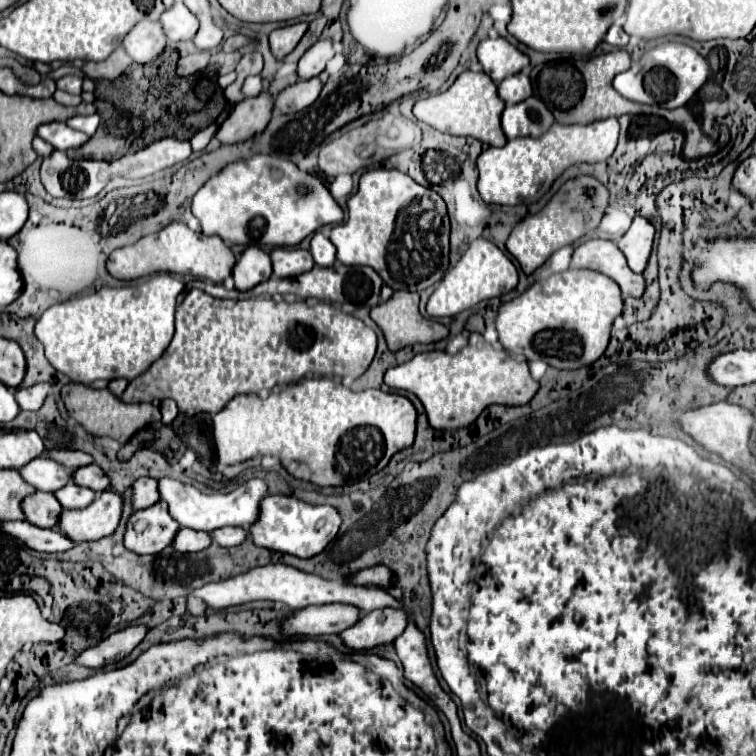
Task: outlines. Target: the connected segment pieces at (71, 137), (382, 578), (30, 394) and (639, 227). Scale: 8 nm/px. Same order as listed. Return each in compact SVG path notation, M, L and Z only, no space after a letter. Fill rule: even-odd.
M48 122L38 128L36 132L40 138L50 142L56 150L68 150L68 148L78 148L88 140L84 132L72 130L66 126L66 122Z
M370 568L366 572L358 572L356 576L352 576L352 584L388 588L388 584L392 584L392 578L388 576L388 570L384 568Z
M36 384L32 388L18 388L16 390L16 400L20 404L22 410L30 410L30 412L38 412L46 400L46 396L50 394L50 384Z
M636 216L630 230L616 242L616 246L626 256L630 270L642 272L648 262L652 242L654 242L654 226L646 218Z

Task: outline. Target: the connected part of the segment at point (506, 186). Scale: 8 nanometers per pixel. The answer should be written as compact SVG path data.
M604 118L592 124L564 126L554 122L540 138L514 138L502 148L488 148L478 158L478 192L486 204L532 204L542 198L552 182L572 164L602 162L618 144L618 120Z

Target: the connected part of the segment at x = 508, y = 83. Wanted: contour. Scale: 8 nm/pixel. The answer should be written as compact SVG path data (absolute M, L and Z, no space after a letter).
M524 72L506 76L500 84L498 84L498 94L506 104L518 104L520 100L526 100L532 96L532 84L530 84L530 76Z

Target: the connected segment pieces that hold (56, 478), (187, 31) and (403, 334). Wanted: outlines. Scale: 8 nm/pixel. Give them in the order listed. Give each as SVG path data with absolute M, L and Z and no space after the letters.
M44 456L32 460L32 464L28 464L28 468L22 468L20 474L24 476L24 480L28 480L28 484L42 492L56 492L64 488L68 482L72 482L74 476L70 468Z
M176 2L172 8L168 8L160 16L160 24L164 28L166 38L172 42L188 40L198 32L196 16L192 16L192 12L182 2Z
M396 290L392 294L390 300L380 302L378 306L374 306L370 310L370 318L382 328L384 338L388 342L388 348L392 352L398 352L400 348L408 346L408 344L430 344L430 342L438 342L442 338L448 336L448 328L436 320L424 318L418 312L418 292L410 292L410 290Z

